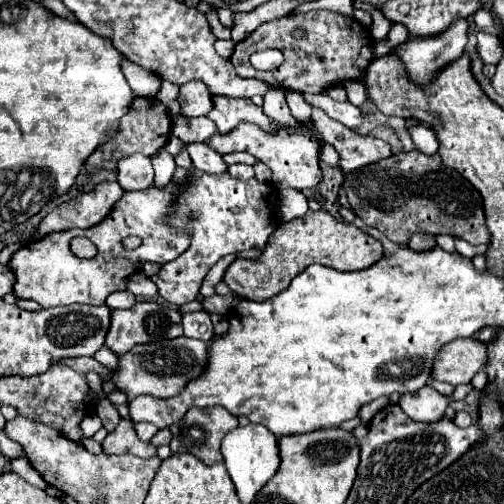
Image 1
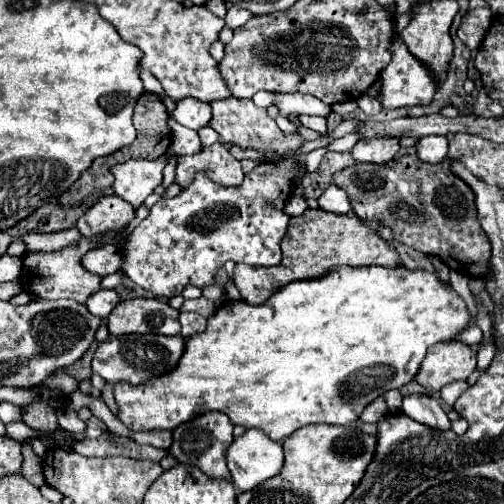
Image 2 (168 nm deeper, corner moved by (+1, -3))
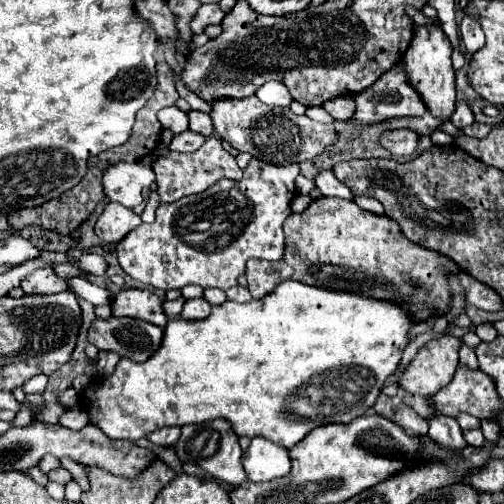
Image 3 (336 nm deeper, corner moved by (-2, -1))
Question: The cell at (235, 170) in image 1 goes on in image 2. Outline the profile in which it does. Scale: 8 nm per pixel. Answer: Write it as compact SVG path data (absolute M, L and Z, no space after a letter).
M222 143L202 147L200 155L180 155L174 183L178 183L180 189L186 189L196 173L204 173L208 179L226 187L240 185L244 179L240 161L236 161Z

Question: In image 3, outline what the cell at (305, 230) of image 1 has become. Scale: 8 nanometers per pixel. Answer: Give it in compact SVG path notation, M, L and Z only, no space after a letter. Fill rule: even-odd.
M337 197L315 199L303 213L289 215L283 223L283 231L283 261L247 261L247 289L251 291L253 299L263 299L279 283L295 279L315 287L393 299L399 305L407 305L417 321L425 321L433 315L445 315L449 309L449 285L445 275L449 271L459 273L459 267L449 257L407 241L395 221L363 211L355 201ZM401 273L411 275L415 287L405 283Z

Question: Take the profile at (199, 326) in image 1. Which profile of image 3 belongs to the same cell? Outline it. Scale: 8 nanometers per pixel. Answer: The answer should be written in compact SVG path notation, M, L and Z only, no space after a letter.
M189 299L189 301L183 305L181 319L185 319L185 321L201 321L201 319L205 319L209 313L211 313L211 305L209 305L205 299Z

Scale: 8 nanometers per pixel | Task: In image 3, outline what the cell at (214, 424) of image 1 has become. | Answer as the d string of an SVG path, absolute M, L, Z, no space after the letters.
M215 419L215 421L207 421L203 425L183 425L181 437L175 443L175 453L183 463L195 463L201 469L205 469L207 473L211 473L213 477L217 477L229 485L237 487L247 481L247 475L243 473L243 465L241 465L243 451L239 447L237 435L231 429L229 421Z

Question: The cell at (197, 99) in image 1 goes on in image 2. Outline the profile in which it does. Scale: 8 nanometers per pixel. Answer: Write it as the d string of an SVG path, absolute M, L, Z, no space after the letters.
M182 99L176 103L172 115L180 125L186 125L190 129L200 129L206 127L210 121L210 105L198 99Z

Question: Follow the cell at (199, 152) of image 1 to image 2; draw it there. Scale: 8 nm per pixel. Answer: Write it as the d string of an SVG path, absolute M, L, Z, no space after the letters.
M172 115L168 117L168 127L170 127L170 151L176 155L192 155L198 153L202 149L202 143L198 139L198 133L194 129L188 129L180 123L176 123L176 119L172 119Z

